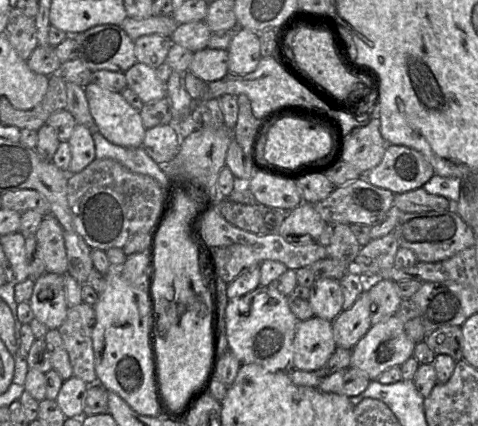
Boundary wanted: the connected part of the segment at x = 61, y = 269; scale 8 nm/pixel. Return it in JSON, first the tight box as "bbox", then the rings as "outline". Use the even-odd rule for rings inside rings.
{"bbox":[35,214,68,274],"outline":[[[52,214],[45,215],[35,236],[37,240],[37,249],[40,251],[40,258],[45,263],[46,272],[67,274],[68,258],[64,241],[64,229],[59,221]]]}

